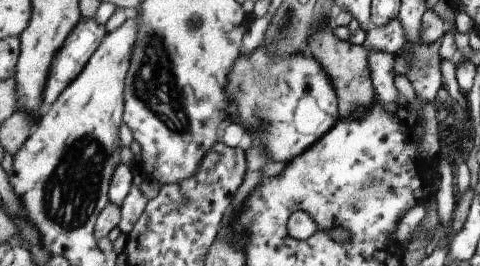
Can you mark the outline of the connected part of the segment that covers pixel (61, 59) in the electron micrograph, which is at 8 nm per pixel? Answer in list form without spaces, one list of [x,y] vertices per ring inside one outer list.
[[[94,17],[81,19],[52,62],[51,76],[44,90],[44,102],[52,105],[84,72],[108,34],[104,24],[99,24]]]

